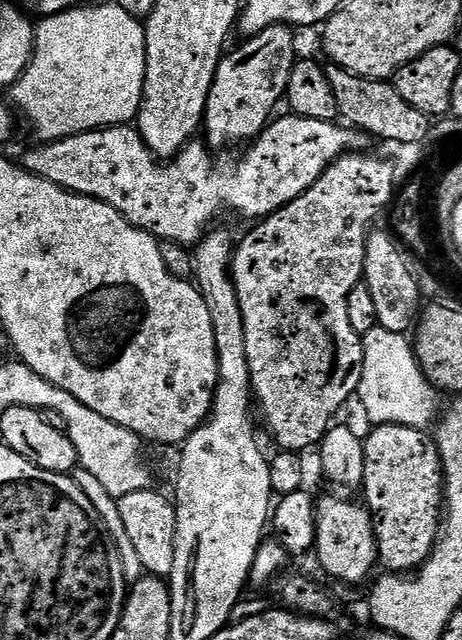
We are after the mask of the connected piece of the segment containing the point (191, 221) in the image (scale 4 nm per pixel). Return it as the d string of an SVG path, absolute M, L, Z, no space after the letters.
M295 114L287 115L281 120L273 119L268 127L241 151L245 152L237 160L228 160L225 164L212 157L215 156L213 149L204 142L190 142L167 163L161 162L140 137L139 128L117 124L114 128L95 128L92 132L79 132L61 140L37 143L37 148L32 148L25 154L22 166L38 178L46 178L66 190L98 198L114 206L114 210L118 210L118 214L125 216L135 228L146 230L161 242L169 240L185 246L195 246L209 231L208 223L215 218L216 212L225 208L228 212L237 212L238 215L252 220L248 222L259 222L282 206L294 202L294 198L306 194L306 190L310 190L310 186L314 186L314 182L322 178L324 171L338 157L350 152L364 152L370 143L368 133L343 123L302 118Z

